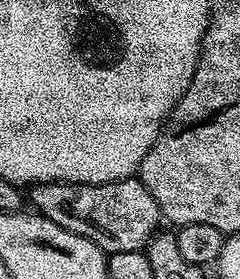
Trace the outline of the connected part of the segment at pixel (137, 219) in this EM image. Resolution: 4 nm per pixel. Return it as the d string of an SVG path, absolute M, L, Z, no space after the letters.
M140 178L120 179L110 183L34 183L27 191L36 214L55 221L63 229L79 237L87 237L106 253L144 251L163 223L155 197L147 193Z

